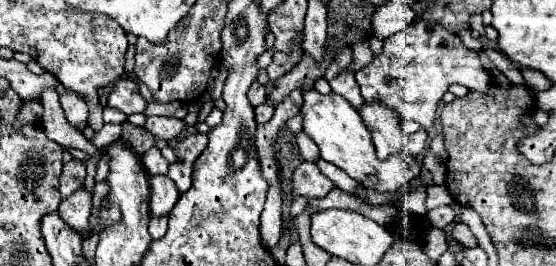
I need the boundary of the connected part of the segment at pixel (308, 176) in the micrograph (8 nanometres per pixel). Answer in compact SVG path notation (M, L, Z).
M302 161L296 167L294 177L292 177L292 185L294 185L292 195L304 195L308 199L326 197L330 193L330 189L334 187L334 183L320 173L316 163L308 163L308 161Z

